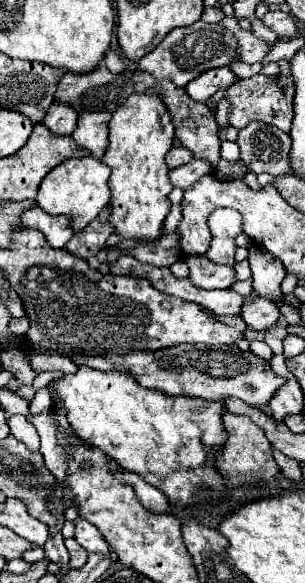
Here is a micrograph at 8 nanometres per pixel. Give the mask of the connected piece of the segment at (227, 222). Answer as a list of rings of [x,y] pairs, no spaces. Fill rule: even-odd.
[[[217,208],[211,212],[209,218],[209,230],[213,234],[211,246],[207,250],[207,258],[215,264],[233,264],[235,260],[235,238],[241,234],[243,218],[233,208]]]

